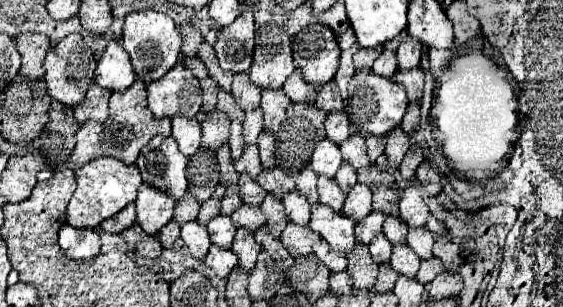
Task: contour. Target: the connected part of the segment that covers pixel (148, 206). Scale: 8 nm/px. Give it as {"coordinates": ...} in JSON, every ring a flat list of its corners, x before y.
{"coordinates":[[148,183,140,185,136,199,136,215,140,227,146,233,156,235,162,229,162,225,166,225,172,219,174,207,176,207,176,199,170,197,166,191,154,189]]}

